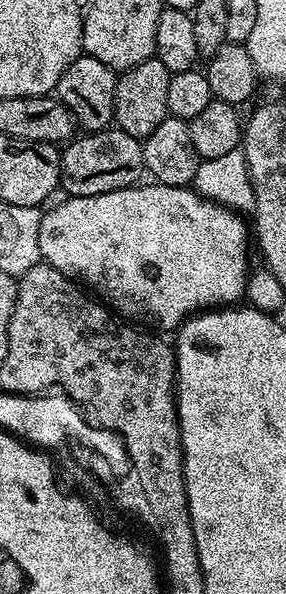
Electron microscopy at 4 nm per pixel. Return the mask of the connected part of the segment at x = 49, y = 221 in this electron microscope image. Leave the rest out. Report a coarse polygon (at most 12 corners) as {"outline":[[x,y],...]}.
{"outline":[[156,181],[65,197],[42,260],[173,333],[236,304],[240,214]]}

